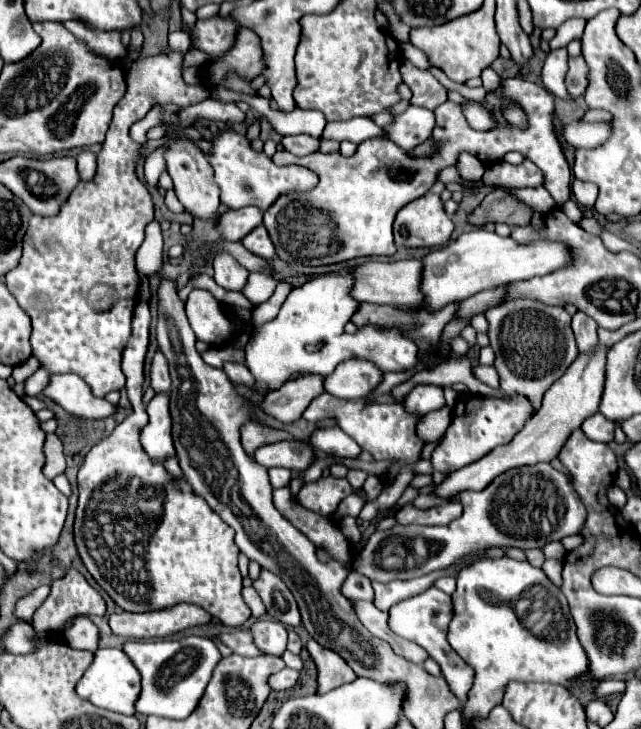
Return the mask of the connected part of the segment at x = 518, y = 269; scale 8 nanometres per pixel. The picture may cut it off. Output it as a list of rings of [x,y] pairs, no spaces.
[[[475,228],[471,232],[461,234],[455,242],[429,252],[423,258],[421,270],[421,290],[423,302],[419,306],[393,306],[403,312],[435,312],[451,302],[467,300],[469,296],[489,290],[495,286],[505,286],[517,280],[529,280],[535,276],[545,276],[555,272],[571,260],[567,254],[567,246],[559,242],[533,242],[533,244],[517,244],[515,240],[501,238],[495,232],[487,232],[485,228]]]

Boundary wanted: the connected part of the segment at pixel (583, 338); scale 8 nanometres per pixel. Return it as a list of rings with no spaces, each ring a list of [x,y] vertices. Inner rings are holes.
[[[577,312],[573,316],[573,332],[581,354],[595,352],[595,348],[599,346],[599,340],[597,340],[597,324],[593,318],[589,318],[583,312]]]

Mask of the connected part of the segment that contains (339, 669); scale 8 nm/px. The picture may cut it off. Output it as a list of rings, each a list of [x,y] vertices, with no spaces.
[[[309,640],[305,648],[309,650],[309,656],[313,658],[317,666],[317,692],[319,694],[325,694],[357,678],[355,672],[347,666],[347,662],[333,650],[321,648],[315,640]]]

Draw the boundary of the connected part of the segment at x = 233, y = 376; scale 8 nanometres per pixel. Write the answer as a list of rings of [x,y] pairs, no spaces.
[[[225,362],[225,364],[223,364],[223,372],[229,376],[229,380],[233,380],[233,382],[237,382],[237,384],[245,386],[245,388],[249,388],[249,386],[251,386],[251,382],[253,382],[253,376],[251,376],[251,372],[247,370],[247,366],[245,366],[245,364]]]

